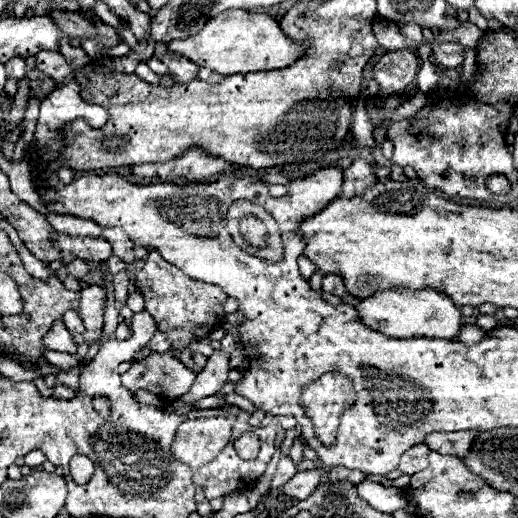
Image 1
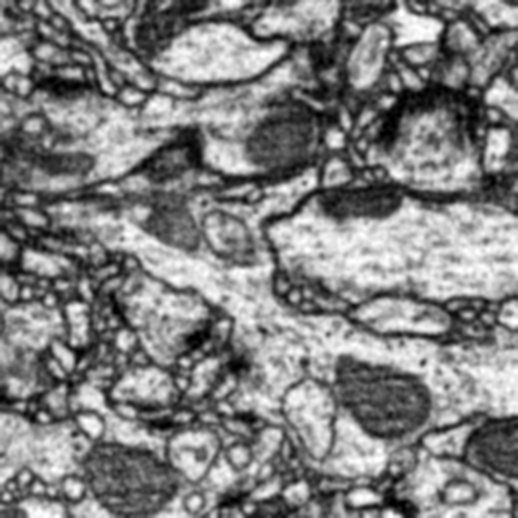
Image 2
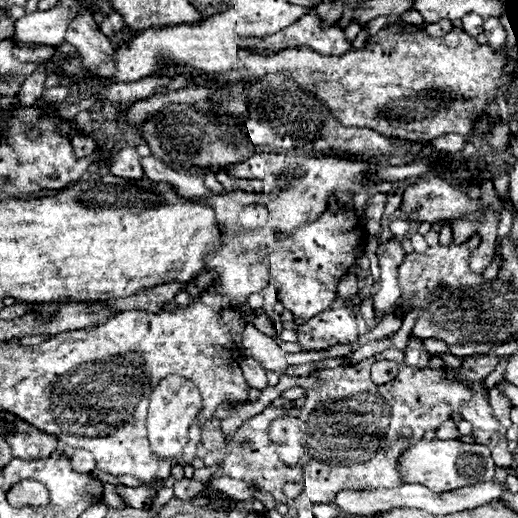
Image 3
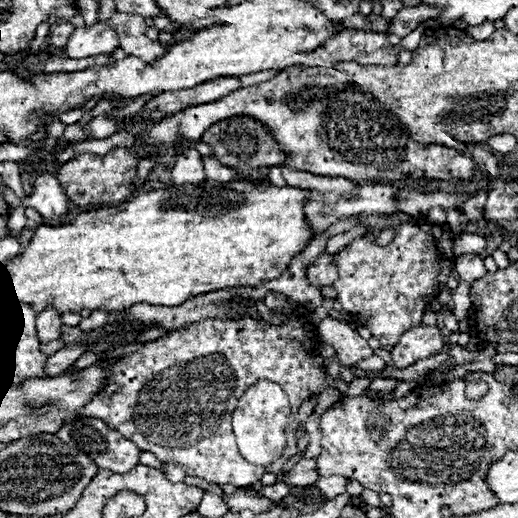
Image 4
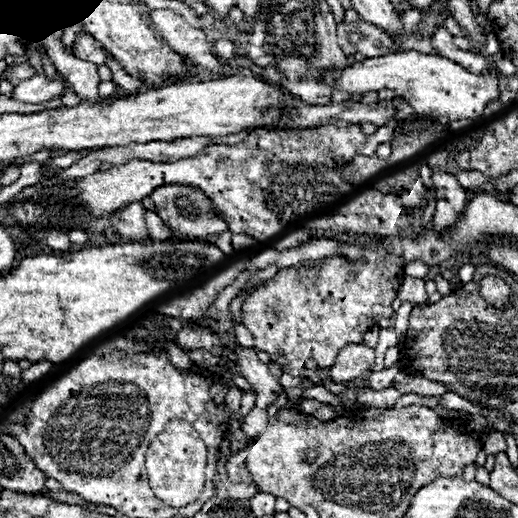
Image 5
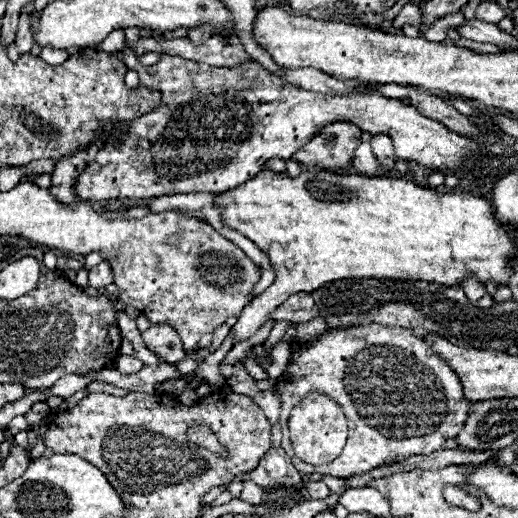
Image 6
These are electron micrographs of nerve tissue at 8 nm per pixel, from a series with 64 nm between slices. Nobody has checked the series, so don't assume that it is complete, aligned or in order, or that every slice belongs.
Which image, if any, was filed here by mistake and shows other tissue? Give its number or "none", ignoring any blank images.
none

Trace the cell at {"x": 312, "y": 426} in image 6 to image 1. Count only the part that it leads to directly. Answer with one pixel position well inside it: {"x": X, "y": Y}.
{"x": 332, "y": 394}

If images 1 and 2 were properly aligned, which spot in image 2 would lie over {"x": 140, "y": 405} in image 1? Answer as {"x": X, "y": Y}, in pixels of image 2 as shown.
{"x": 127, "y": 423}

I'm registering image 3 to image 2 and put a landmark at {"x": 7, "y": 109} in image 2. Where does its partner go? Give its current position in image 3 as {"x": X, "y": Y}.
{"x": 452, "y": 52}

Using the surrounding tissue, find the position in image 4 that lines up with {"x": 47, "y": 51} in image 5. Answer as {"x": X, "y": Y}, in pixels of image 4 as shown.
{"x": 89, "y": 4}

